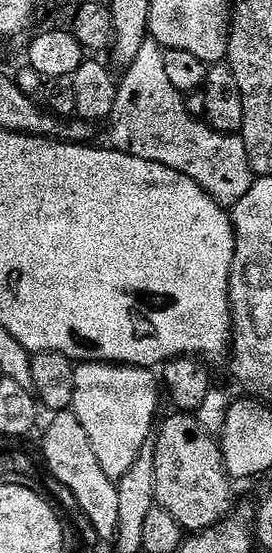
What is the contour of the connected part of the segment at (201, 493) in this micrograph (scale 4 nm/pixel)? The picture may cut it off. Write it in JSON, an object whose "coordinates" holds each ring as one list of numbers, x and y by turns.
{"coordinates":[[177,411,171,414,162,426,157,426,152,441,154,500,182,525,183,530,196,534,221,524,230,516,235,504,234,493,230,490,232,478,226,471,222,447,215,434,204,431,197,416]]}

